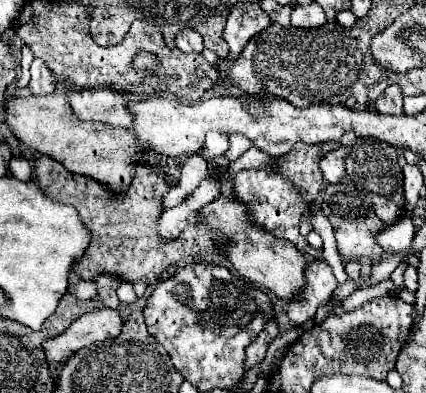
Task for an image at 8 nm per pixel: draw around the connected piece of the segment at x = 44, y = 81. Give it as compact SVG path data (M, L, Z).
M33 61L31 65L31 81L29 81L29 89L33 95L49 95L55 91L55 75L51 71L47 71L45 63L39 63L39 61Z

